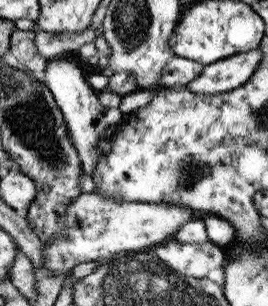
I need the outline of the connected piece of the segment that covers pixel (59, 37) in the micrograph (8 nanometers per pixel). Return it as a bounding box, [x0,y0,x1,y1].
[35,27,96,60]

